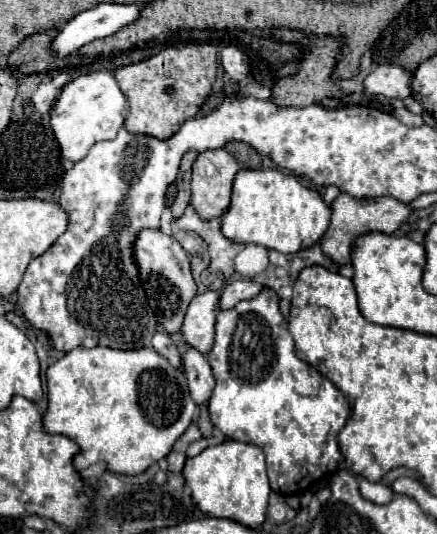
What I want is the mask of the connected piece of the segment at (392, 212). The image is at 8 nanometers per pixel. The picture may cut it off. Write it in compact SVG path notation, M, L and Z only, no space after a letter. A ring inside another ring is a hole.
M339 193L339 197L331 203L333 219L329 223L327 233L321 237L321 249L325 257L335 261L337 265L345 265L351 261L351 247L355 243L355 237L367 233L367 231L381 231L381 233L393 233L403 221L407 221L411 207L393 199L393 197L371 197L371 199L355 199L349 193Z

